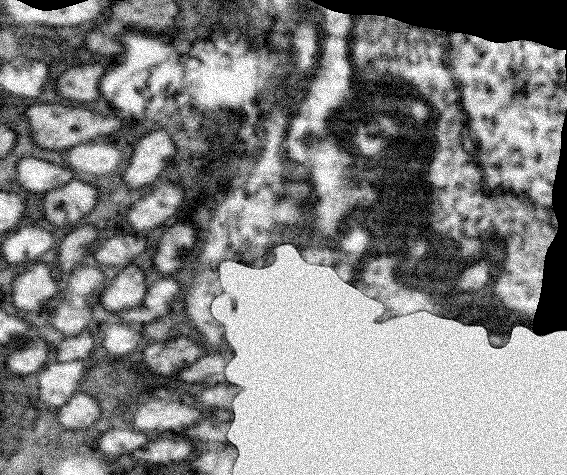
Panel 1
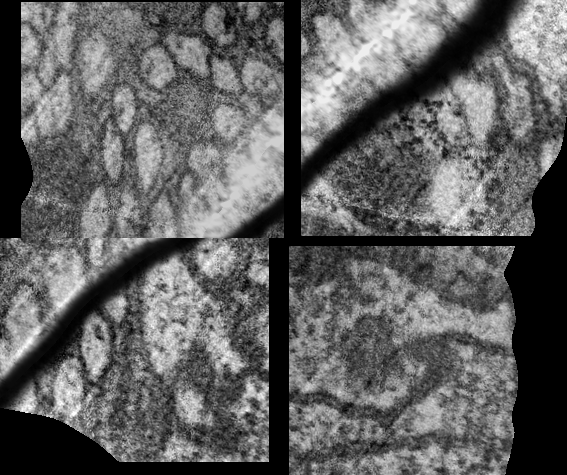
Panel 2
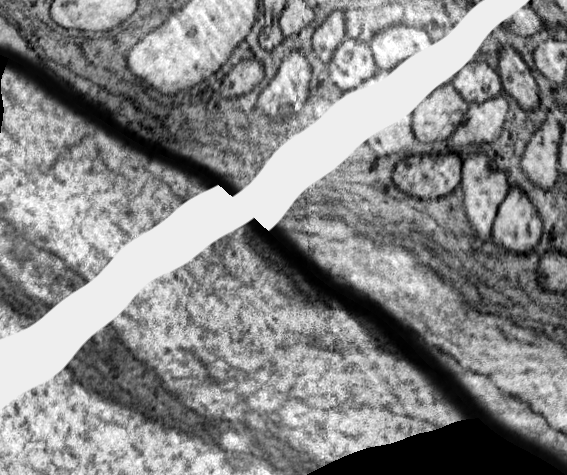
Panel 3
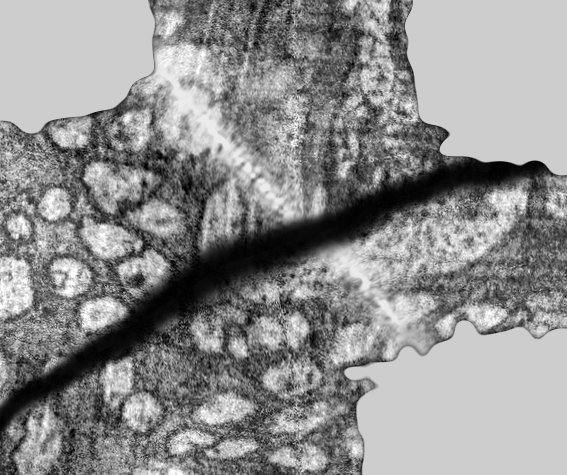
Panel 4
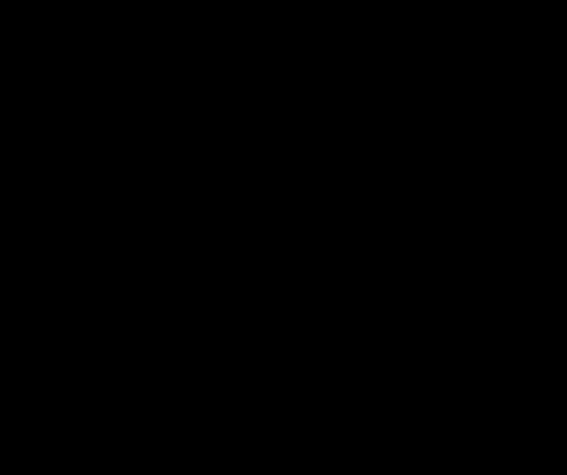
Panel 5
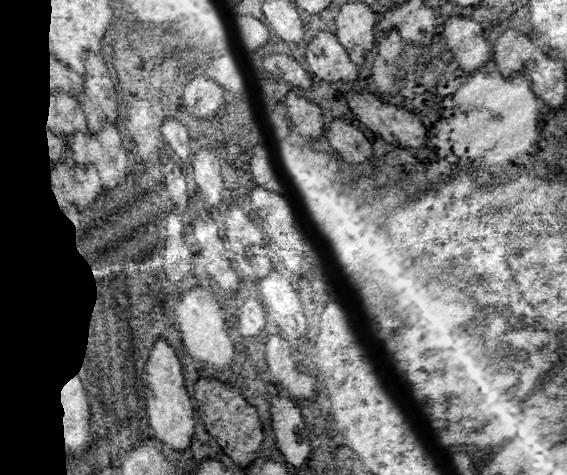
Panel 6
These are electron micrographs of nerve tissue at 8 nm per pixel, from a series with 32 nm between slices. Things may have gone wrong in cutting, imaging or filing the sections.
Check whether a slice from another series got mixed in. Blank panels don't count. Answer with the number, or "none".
3

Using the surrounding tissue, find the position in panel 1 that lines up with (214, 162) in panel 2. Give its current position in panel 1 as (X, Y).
(158, 350)

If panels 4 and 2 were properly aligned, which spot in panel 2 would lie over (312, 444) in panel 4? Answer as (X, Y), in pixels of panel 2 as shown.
(105, 226)

